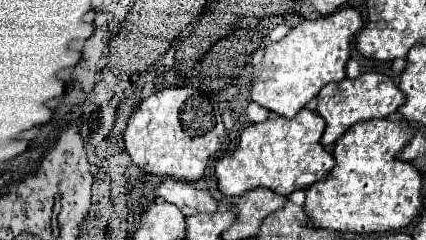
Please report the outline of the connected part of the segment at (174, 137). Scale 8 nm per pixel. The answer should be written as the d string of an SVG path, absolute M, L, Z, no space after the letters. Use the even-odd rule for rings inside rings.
M192 85L166 87L140 101L138 109L128 119L128 127L124 131L124 147L132 157L134 165L138 165L150 175L198 181L204 175L208 159L214 153L228 149L230 145L228 139L226 147L218 147L216 133L210 127L204 127L200 113L210 115L204 111L206 107L210 107L210 103L202 99L202 95Z

